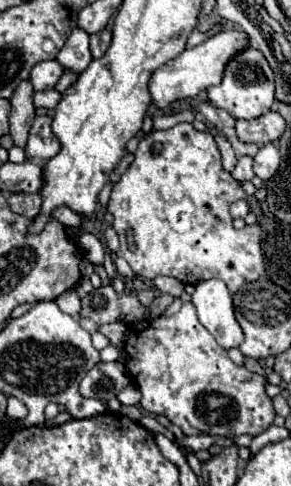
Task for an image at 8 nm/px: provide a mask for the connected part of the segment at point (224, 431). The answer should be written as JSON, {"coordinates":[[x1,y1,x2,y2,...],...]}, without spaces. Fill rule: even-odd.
{"coordinates":[[184,303,182,309,172,317,158,317,152,321,138,321,130,327,126,339,126,369,130,377,142,391,140,405,144,411,152,415,166,415,170,423,178,425,186,435,192,431,204,435,220,435,220,437,240,437,250,435,256,437,264,429,274,423,274,407,272,399,266,395,264,377,250,373,246,367,240,367,228,359,228,353,216,343,212,333,198,321,196,309,192,303]]}

